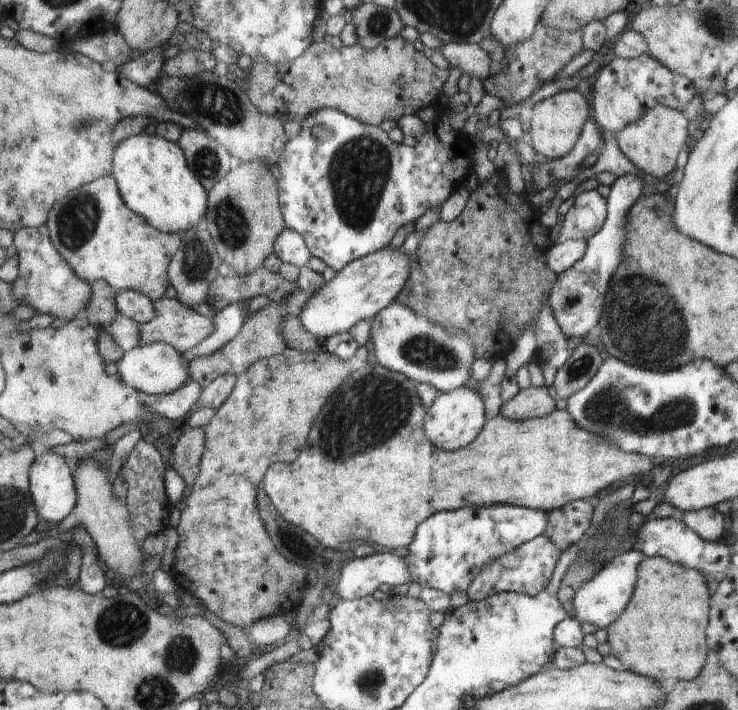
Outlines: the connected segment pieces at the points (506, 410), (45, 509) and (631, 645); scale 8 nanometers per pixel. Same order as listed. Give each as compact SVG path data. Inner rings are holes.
M526 386L518 394L501 406L500 415L513 420L543 418L556 410L555 401L550 397L547 388Z
M50 450L37 454L31 474L31 490L42 520L60 523L75 509L76 492L62 456Z
M645 557L637 569L636 585L632 598L624 612L610 624L608 640L612 655L622 663L624 671L634 672L661 683L664 680L692 681L701 675L706 665L706 644L708 634L704 634L708 623L708 608L712 605L706 578L701 571L668 562L662 557Z

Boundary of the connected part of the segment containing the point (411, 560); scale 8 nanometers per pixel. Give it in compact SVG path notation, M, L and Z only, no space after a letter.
M498 504L486 506L486 508L470 507L456 512L434 514L434 518L426 518L422 526L418 526L416 537L408 546L405 560L409 566L410 575L413 576L411 582L419 583L422 587L428 586L440 590L448 595L461 590L467 591L473 579L481 574L490 562L510 553L510 550L519 549L526 542L533 541L535 537L545 533L548 524L548 512L510 504Z

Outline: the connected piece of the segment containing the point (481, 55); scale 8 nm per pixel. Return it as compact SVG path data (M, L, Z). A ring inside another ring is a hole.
M444 43L439 47L442 56L450 67L458 68L468 76L476 77L482 82L490 74L490 56L481 47L462 43Z

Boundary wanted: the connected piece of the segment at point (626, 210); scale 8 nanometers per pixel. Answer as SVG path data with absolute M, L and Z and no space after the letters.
M641 173L616 177L607 198L606 219L602 228L588 238L589 249L585 251L585 257L564 273L557 275L556 284L549 295L549 302L555 311L561 330L566 335L583 339L588 333L597 329L605 307L605 295L609 292L613 275L621 266L625 256L625 246L629 238L629 214L646 193L645 191L646 184L641 178Z

